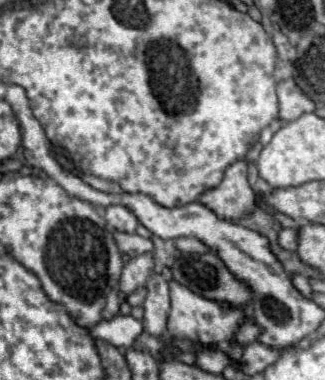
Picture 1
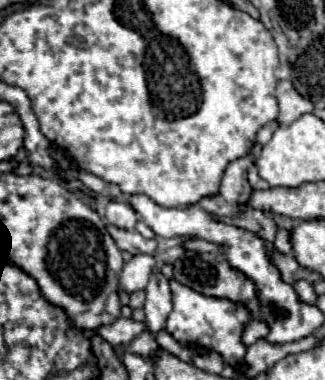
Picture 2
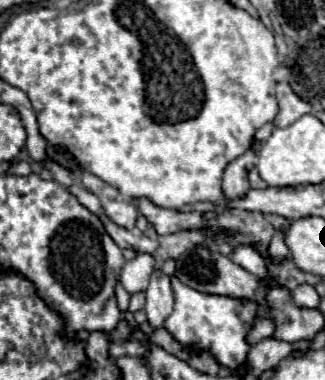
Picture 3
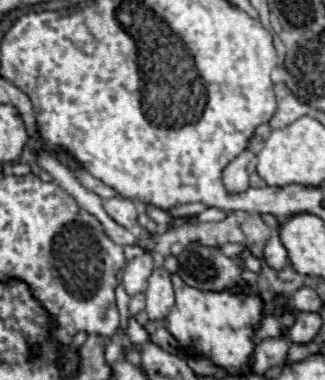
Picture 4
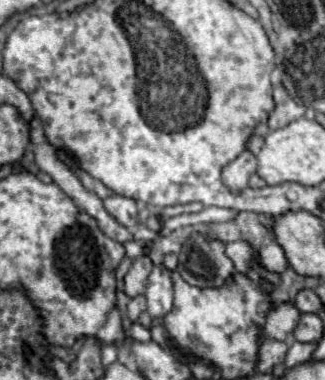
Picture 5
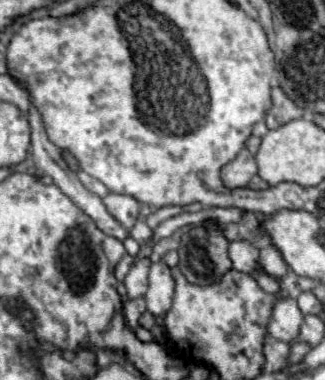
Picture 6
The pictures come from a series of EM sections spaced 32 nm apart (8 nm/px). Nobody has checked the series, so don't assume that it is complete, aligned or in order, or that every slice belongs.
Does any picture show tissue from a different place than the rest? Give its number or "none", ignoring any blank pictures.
none

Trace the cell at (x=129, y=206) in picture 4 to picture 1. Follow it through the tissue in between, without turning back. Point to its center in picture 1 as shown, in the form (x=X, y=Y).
(x=118, y=218)

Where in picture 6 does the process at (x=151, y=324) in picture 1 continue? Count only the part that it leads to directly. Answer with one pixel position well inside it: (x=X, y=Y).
(x=160, y=299)

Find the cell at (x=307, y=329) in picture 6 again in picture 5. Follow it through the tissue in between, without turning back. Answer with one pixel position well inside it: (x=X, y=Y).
(x=310, y=330)

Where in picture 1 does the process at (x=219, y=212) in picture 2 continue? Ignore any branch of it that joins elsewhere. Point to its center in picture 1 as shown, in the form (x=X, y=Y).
(x=233, y=199)

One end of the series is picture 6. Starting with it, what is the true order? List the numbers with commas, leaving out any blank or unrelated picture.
6, 5, 4, 3, 2, 1

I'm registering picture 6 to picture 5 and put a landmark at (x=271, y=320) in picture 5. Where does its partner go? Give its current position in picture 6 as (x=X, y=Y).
(x=271, y=320)

